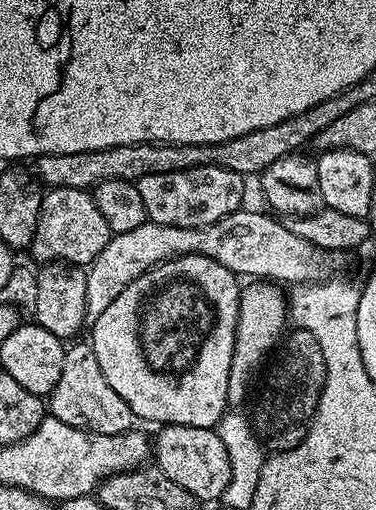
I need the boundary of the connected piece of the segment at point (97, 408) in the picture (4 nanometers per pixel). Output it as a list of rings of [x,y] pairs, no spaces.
[[[73,341],[66,346],[63,373],[59,373],[55,389],[47,396],[48,414],[63,421],[63,425],[100,435],[118,435],[134,430],[135,416],[131,405],[127,405],[127,401],[123,401],[123,397],[111,389],[107,377],[103,377],[103,369],[99,366],[99,357],[95,357],[92,342],[77,342],[81,341]]]

